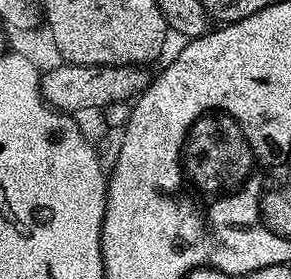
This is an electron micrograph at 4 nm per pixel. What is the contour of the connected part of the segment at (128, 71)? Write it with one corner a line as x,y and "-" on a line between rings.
61,64
54,66
50,71
41,75
42,95
46,102
54,107
55,110
61,110
63,114
71,116
77,115
77,110
98,110
105,111
108,104
117,102
130,102
137,99
138,95
150,85
151,75
146,75
147,71
141,66
75,66
73,64

